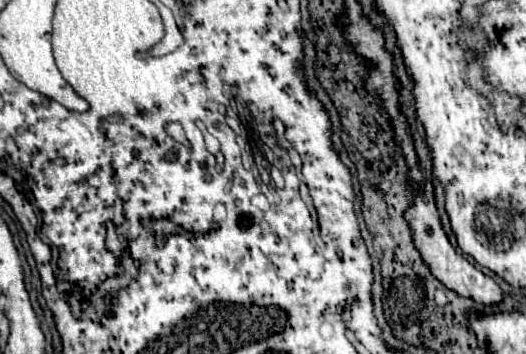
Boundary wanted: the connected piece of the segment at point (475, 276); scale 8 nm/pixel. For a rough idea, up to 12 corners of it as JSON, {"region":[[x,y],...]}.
{"region":[[435,198],[403,212],[421,260],[445,288],[477,304],[501,290],[449,244]]}

